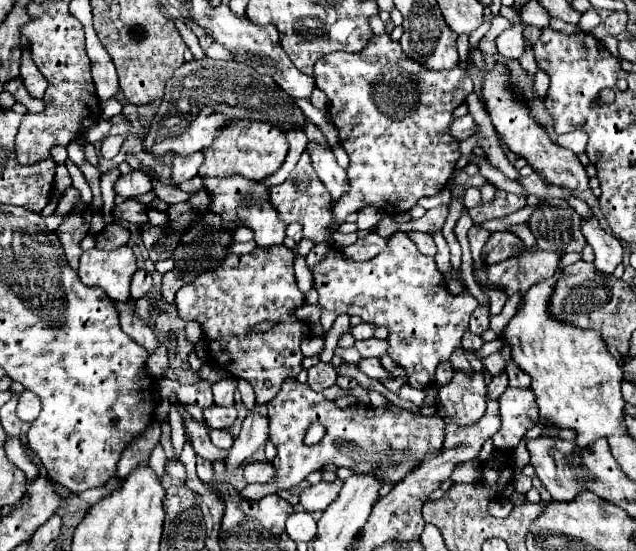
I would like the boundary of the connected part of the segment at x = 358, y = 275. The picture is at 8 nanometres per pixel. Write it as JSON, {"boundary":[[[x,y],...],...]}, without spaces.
{"boundary":[[[405,232],[391,234],[387,248],[366,262],[349,262],[341,252],[331,252],[311,268],[311,274],[323,306],[323,332],[331,330],[339,314],[357,314],[367,324],[387,326],[387,354],[407,372],[407,384],[417,390],[435,384],[437,366],[461,348],[461,338],[469,330],[469,318],[479,306],[469,292],[449,294],[435,260],[421,254]]]}

